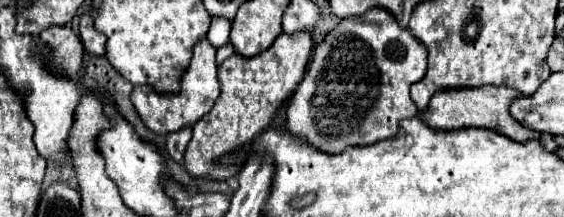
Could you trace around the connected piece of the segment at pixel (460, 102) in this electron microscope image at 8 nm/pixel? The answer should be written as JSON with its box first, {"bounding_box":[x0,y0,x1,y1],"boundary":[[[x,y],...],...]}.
{"bounding_box":[419,85,541,143],"boundary":[[[489,85],[489,87],[477,87],[477,89],[457,89],[457,91],[439,91],[439,93],[433,95],[429,111],[421,113],[419,117],[425,123],[429,123],[431,127],[445,129],[445,131],[463,129],[463,127],[485,127],[485,129],[497,131],[505,137],[511,137],[513,141],[519,141],[519,143],[541,139],[541,135],[537,131],[527,131],[527,127],[523,127],[521,123],[515,123],[515,119],[511,119],[511,111],[507,111],[507,107],[511,107],[511,99],[515,95],[521,95],[521,93],[515,91],[513,87],[503,87],[503,85]]]}

